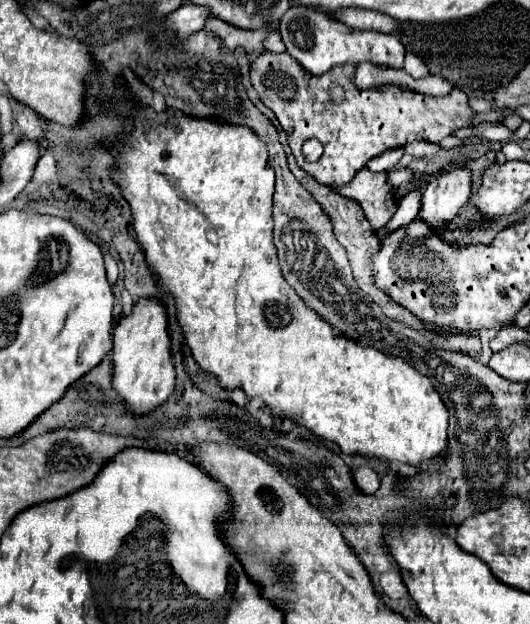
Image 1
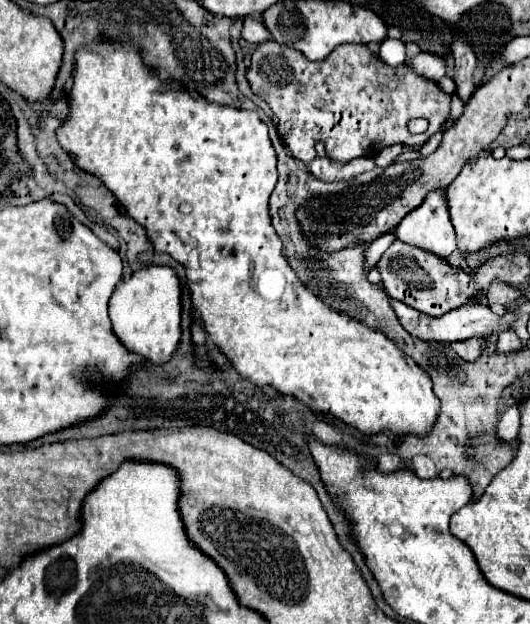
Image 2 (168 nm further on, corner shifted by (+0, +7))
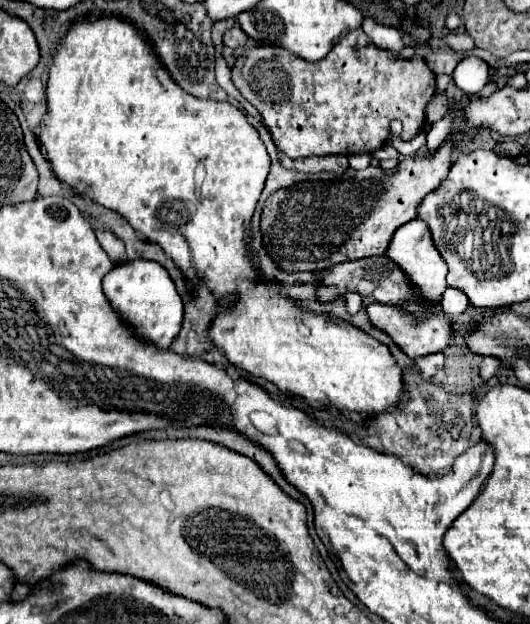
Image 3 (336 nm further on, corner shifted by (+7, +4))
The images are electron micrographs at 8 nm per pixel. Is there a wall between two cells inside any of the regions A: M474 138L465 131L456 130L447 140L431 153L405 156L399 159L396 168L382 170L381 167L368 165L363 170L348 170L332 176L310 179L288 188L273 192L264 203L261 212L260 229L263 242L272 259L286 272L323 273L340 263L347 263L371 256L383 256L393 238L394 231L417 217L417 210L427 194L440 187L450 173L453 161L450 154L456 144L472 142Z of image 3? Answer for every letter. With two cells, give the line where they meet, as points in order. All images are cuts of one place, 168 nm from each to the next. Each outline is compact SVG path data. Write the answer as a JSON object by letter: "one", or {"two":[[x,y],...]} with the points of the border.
{"A":"one"}

